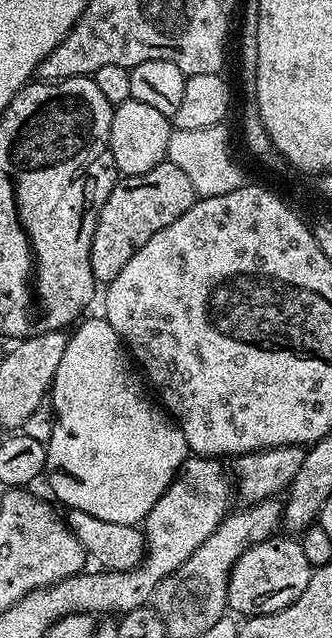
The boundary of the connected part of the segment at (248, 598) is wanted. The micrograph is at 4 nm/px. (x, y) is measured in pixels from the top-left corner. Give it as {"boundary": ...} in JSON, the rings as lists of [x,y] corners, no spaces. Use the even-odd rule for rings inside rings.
{"boundary":[[[273,536],[249,546],[240,559],[235,571],[234,581],[230,586],[230,602],[241,610],[241,615],[269,614],[278,612],[302,592],[306,592],[306,584],[310,584],[314,567],[306,560],[306,552],[302,552],[299,541],[292,536],[280,538]],[[293,538],[293,539],[292,539]]]}

